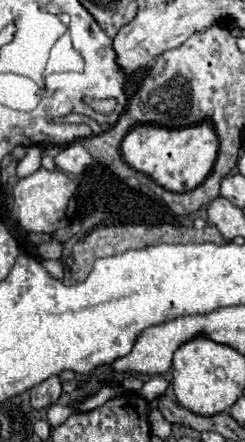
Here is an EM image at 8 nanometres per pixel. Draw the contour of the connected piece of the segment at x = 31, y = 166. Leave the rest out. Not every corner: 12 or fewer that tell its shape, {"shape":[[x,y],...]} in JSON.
{"shape":[[29,146],[17,166],[17,176],[31,176],[41,168],[43,146]]}

